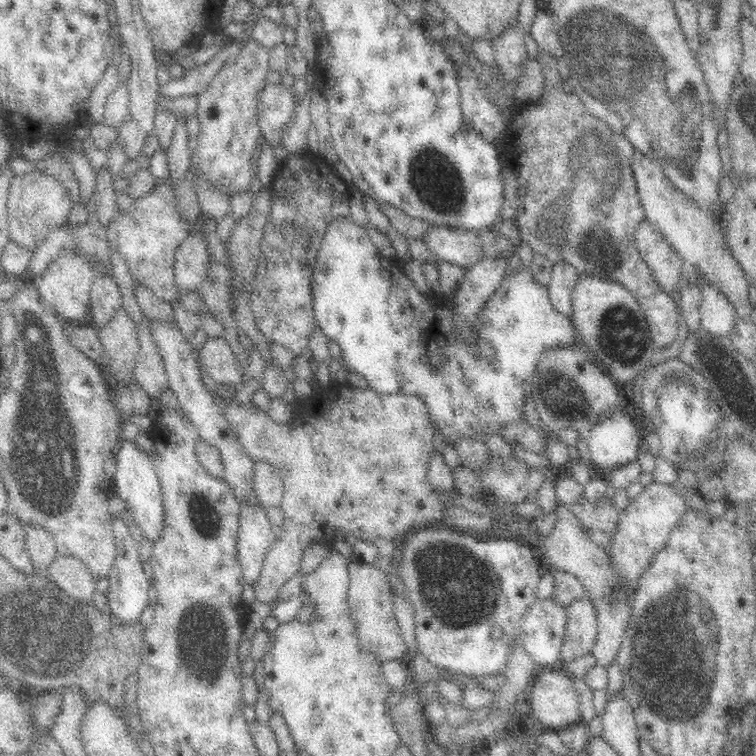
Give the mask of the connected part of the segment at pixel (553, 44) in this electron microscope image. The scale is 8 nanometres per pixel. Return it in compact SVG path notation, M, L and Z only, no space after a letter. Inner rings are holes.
M540 9L536 11L529 32L538 44L540 52L561 60L563 48L559 41L557 25L551 17L550 11Z

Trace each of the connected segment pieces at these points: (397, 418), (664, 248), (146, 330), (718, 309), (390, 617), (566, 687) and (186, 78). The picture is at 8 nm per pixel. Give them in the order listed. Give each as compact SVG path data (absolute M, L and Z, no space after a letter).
M346 383L341 385L341 395L336 402L330 402L328 406L328 412L320 411L317 415L312 416L312 418L307 419L304 424L276 424L270 417L268 413L264 413L262 410L258 410L256 406L252 403L247 403L244 405L229 405L226 400L218 394L218 392L210 391L213 400L215 401L220 415L228 421L230 429L234 431L238 443L242 445L244 453L250 456L253 462L268 462L272 464L275 468L278 468L280 475L283 479L284 492L283 497L278 508L281 509L283 514L282 526L277 530L276 542L268 549L266 556L262 562L260 574L256 578L256 582L253 582L254 600L256 602L263 602L266 605L270 602L274 602L277 598L279 590L284 586L287 580L290 580L300 568L300 558L304 554L304 550L312 544L325 543L330 545L331 535L336 532L336 534L342 533L348 535L349 533L354 533L358 539L375 541L378 538L388 538L393 542L399 542L406 534L412 532L412 530L418 529L419 527L428 525L431 522L438 522L442 520L442 512L444 512L444 507L442 503L438 501L438 495L436 495L435 489L432 484L427 480L426 477L426 466L430 458L430 452L432 452L432 434L434 432L433 423L430 420L428 410L425 408L425 403L416 396L413 395L402 395L402 394L378 394L374 390L360 390L348 386Z
M646 220L635 232L635 245L659 287L671 294L680 280L682 261L670 243Z
M146 317L140 326L140 338L137 340L139 352L136 356L134 384L154 400L160 396L160 392L163 392L169 383L163 361L151 336L150 322Z
M701 283L700 289L700 329L714 337L729 337L735 322L734 307L716 287Z
M358 556L348 560L348 590L346 603L348 614L354 629L360 651L374 655L380 664L393 660L405 660L406 645L400 633L393 611L393 595L391 580L393 575L381 570L376 571L372 564L363 562Z
M539 670L530 684L529 709L535 733L581 722L577 686L568 674Z
M234 41L226 45L218 53L216 53L206 64L184 72L184 75L179 79L171 79L166 85L159 88L159 96L168 98L187 97L188 95L198 95L203 90L206 90L208 82L214 78L214 73L228 60L232 60L240 48L242 43Z

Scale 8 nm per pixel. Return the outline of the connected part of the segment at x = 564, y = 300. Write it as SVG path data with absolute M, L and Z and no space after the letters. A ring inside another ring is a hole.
M558 263L553 266L550 284L547 286L549 301L552 303L554 310L566 317L572 315L571 294L578 279L578 273L572 265Z

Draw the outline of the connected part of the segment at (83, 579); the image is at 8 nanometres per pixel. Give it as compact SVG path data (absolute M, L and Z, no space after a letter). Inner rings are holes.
M56 556L46 573L50 582L75 600L90 602L94 596L96 580L86 564L75 556Z

